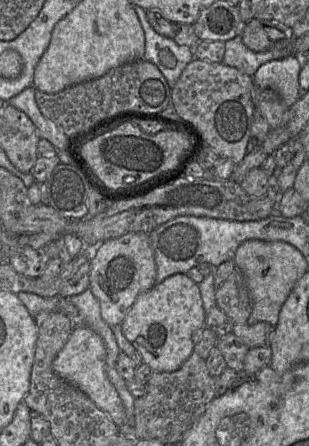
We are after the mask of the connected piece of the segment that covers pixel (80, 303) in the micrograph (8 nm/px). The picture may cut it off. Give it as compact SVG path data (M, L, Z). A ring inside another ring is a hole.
M90 288L81 294L66 297L80 313L81 323L93 329L104 341L106 347L106 372L111 383L116 388L125 407L128 425L135 427L134 401L129 392L126 381L116 368L120 348L117 344L113 329L102 318L100 303Z

